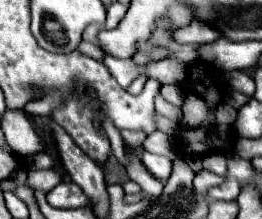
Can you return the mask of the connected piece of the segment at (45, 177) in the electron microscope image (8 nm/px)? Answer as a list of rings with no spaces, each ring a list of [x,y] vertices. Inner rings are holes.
[[[33,170],[27,174],[27,184],[31,188],[39,188],[43,192],[49,192],[61,182],[61,174],[57,170]]]

